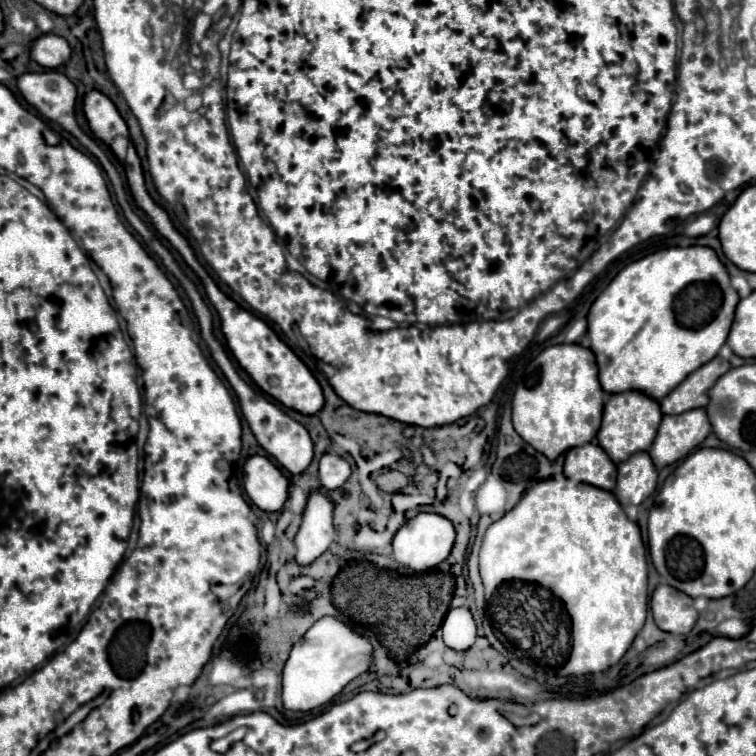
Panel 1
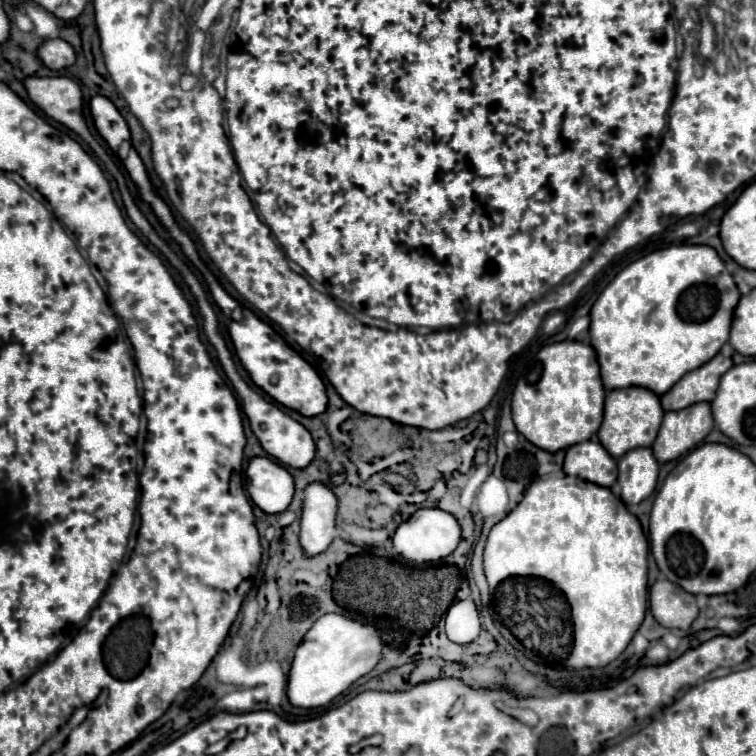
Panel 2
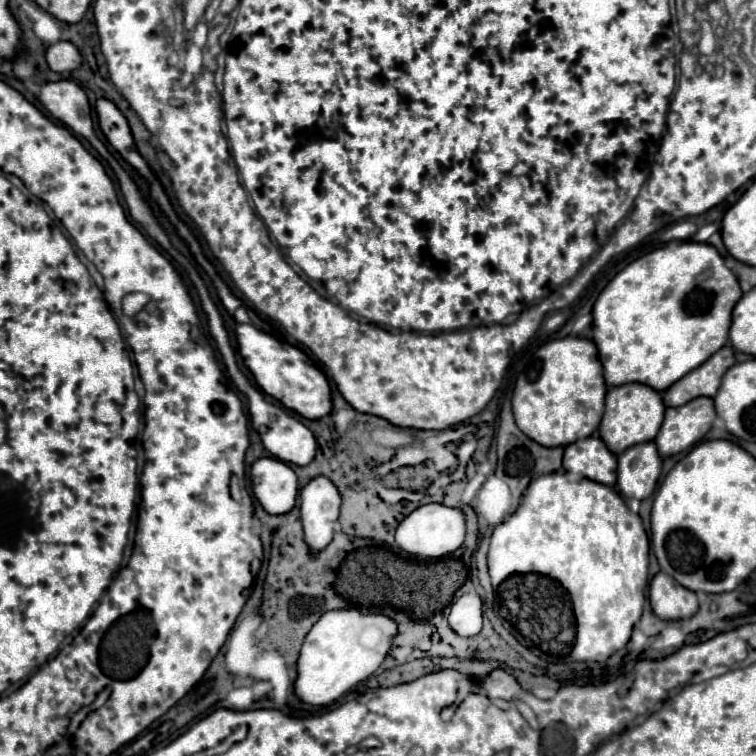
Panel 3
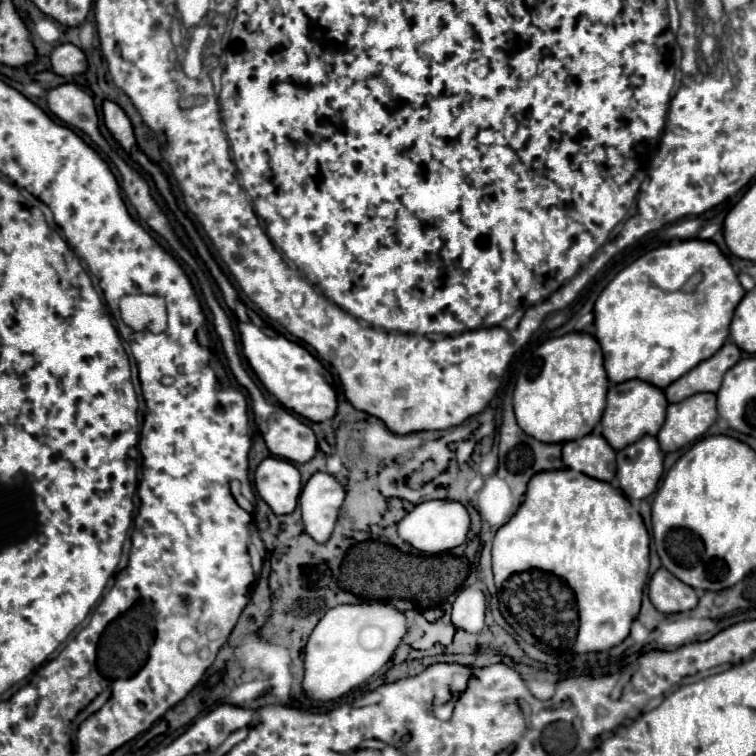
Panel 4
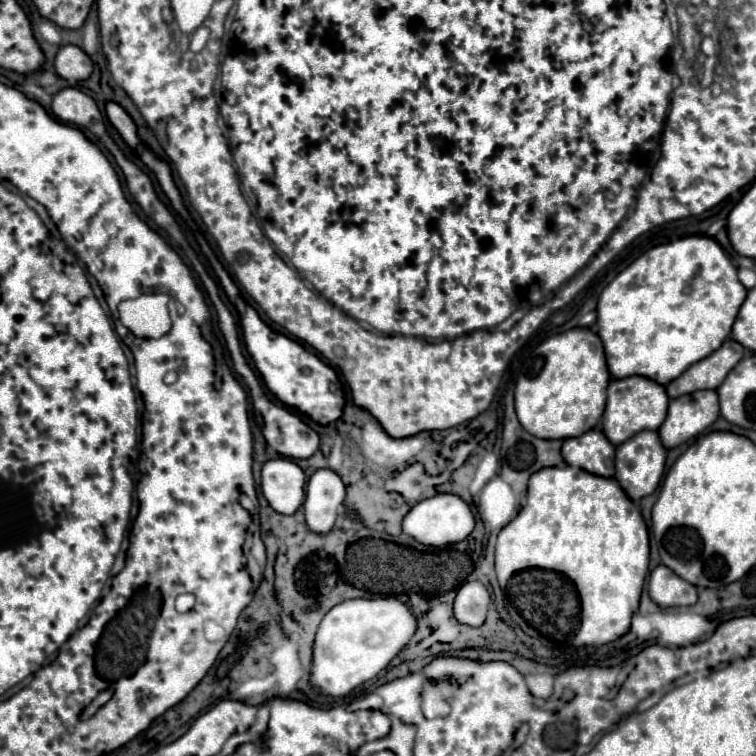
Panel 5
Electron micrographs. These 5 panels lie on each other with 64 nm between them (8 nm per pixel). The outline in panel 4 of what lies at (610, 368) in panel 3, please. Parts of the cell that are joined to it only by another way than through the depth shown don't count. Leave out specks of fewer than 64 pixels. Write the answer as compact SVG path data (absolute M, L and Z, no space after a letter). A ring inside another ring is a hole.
M674 240L672 244L654 248L626 266L602 290L594 304L596 340L604 352L604 368L612 384L624 380L644 380L664 390L668 384L684 376L702 360L708 360L728 340L732 314L744 296L736 272L714 242L706 240Z

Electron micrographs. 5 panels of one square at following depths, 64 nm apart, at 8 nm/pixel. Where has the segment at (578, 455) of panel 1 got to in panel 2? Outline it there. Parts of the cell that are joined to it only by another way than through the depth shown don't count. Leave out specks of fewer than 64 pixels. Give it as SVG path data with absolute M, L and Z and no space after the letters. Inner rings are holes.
M586 440L566 450L564 472L568 476L610 488L616 482L616 460L598 440Z

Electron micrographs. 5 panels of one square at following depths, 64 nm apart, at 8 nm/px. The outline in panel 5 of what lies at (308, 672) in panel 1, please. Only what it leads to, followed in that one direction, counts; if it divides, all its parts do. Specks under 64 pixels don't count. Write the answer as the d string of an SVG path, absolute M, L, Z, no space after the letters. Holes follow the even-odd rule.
M368 596L334 606L320 622L314 648L310 684L326 696L346 696L356 686L374 678L408 644L416 632L410 608L394 596Z

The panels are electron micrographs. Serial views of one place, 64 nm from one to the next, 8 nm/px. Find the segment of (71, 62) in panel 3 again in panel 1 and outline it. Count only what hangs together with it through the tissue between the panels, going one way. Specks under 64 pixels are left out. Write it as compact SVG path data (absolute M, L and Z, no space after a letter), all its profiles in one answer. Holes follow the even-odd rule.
M42 34L30 48L30 58L44 68L60 68L70 60L70 46L62 36Z

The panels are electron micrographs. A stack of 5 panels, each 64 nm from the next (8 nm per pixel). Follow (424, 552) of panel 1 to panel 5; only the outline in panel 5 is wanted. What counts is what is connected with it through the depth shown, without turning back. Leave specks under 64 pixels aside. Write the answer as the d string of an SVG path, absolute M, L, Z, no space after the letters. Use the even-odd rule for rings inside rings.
M438 494L438 496L426 498L418 502L402 520L404 534L408 534L410 538L414 538L424 546L434 546L434 548L462 542L472 532L472 528L474 528L474 516L468 504L454 494Z

